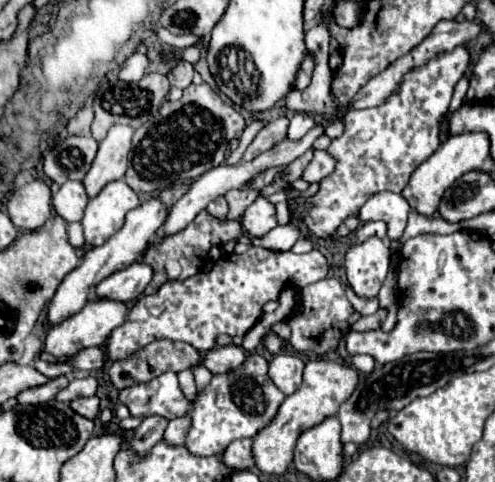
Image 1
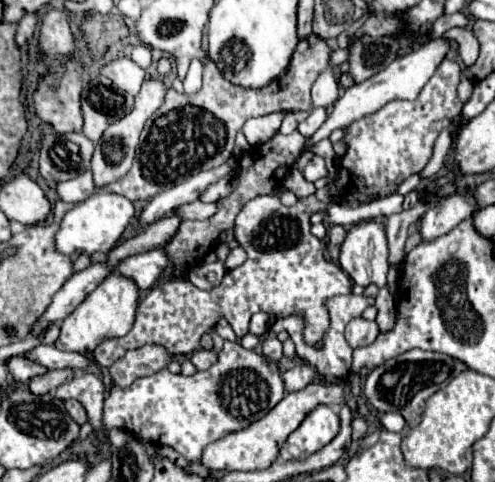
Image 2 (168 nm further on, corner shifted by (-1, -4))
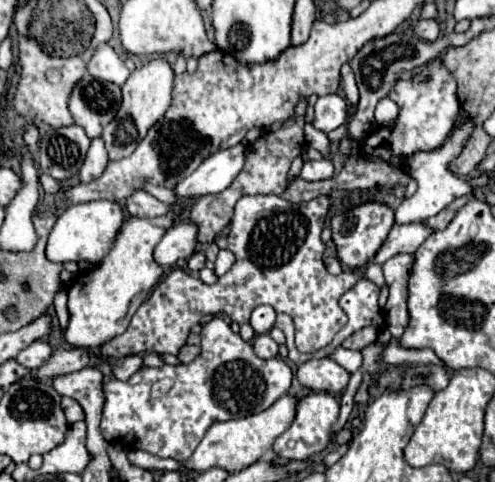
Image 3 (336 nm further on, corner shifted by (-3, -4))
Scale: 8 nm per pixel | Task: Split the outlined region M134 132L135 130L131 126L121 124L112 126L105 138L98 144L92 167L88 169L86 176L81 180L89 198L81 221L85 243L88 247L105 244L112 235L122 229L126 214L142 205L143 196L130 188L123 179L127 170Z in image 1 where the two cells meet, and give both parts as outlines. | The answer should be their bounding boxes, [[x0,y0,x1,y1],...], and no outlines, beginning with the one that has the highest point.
[[81,124,134,199],[81,179,143,246]]

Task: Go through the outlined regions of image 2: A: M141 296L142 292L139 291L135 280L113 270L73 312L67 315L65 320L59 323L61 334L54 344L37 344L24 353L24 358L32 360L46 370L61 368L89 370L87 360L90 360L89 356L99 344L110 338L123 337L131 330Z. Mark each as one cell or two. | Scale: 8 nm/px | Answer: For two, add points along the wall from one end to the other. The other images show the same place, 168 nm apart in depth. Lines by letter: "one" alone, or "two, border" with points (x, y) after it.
A: two, border (54, 343), (63, 350), (79, 351), (88, 356)

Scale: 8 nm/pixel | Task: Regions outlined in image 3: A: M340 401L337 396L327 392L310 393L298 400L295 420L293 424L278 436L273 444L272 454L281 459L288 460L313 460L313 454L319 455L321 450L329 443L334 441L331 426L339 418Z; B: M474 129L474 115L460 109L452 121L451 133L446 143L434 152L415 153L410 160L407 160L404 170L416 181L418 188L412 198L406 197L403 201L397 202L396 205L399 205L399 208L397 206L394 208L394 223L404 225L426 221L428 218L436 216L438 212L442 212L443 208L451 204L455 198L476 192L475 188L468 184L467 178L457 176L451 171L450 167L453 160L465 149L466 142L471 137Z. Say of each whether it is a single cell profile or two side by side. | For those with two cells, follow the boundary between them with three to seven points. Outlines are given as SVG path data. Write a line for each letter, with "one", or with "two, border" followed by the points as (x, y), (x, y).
A: one
B: one

